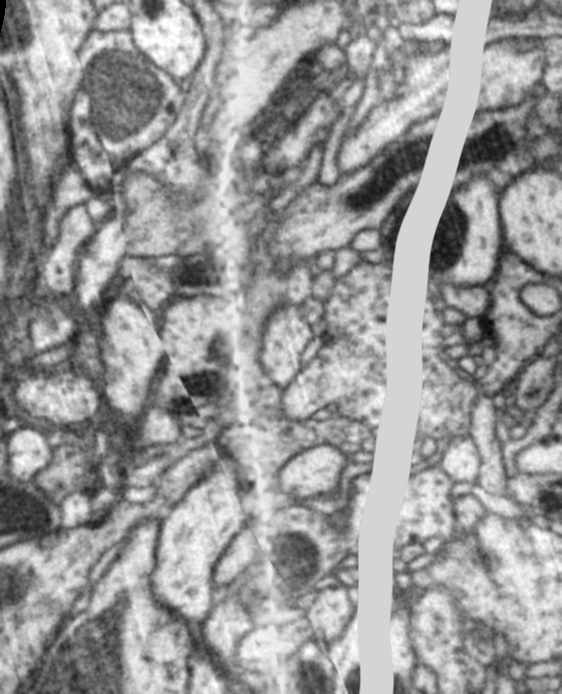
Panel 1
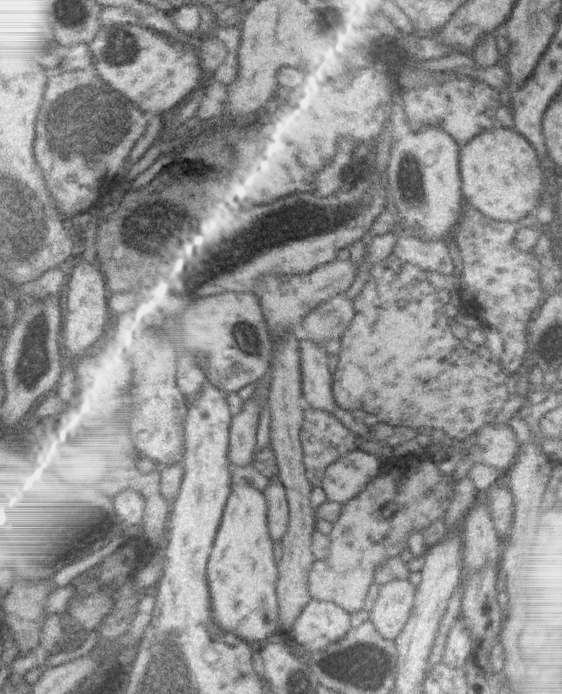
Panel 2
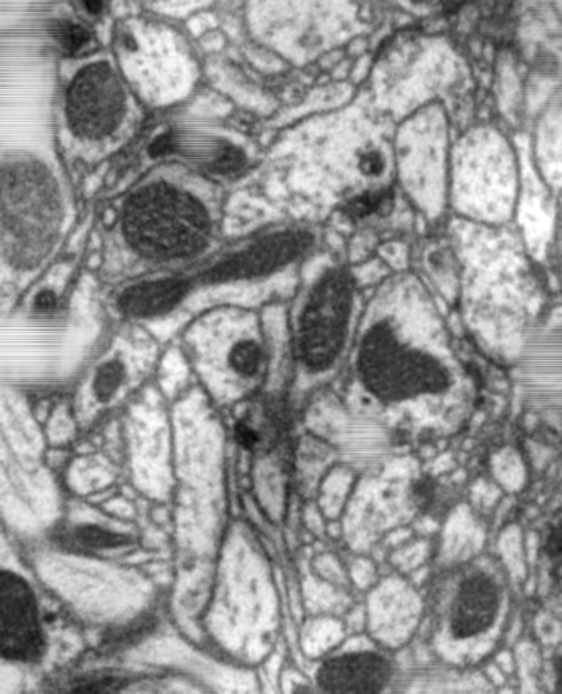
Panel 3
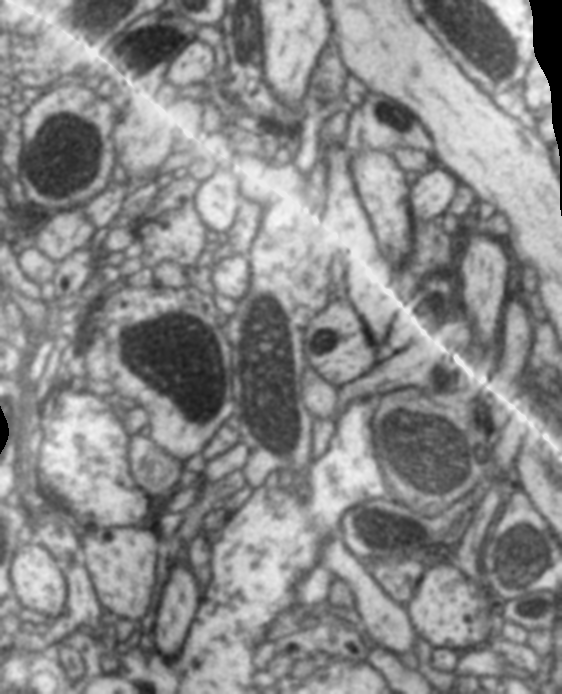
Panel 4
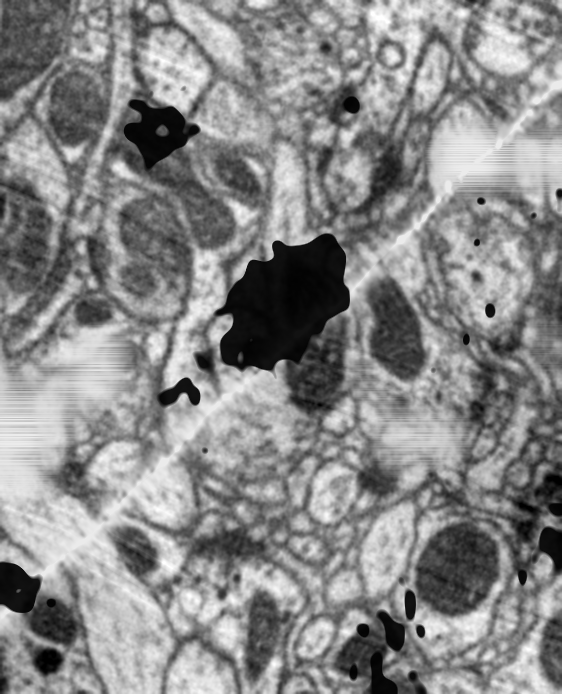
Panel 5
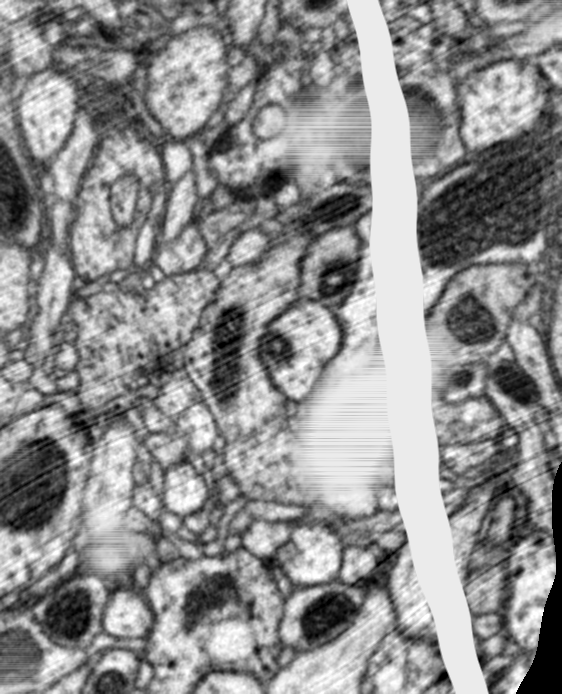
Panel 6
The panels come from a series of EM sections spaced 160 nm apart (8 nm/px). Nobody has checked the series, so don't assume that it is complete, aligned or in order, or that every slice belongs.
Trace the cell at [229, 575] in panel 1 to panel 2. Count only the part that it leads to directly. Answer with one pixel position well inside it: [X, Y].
[278, 506]

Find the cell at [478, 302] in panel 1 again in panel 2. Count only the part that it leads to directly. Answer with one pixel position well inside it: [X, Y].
[434, 257]

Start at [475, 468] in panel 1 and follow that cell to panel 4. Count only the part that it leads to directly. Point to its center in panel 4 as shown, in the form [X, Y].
[40, 268]

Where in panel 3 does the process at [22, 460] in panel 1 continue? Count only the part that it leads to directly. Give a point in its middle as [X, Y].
[85, 474]

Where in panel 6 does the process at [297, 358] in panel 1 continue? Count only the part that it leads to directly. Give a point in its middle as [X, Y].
[197, 428]

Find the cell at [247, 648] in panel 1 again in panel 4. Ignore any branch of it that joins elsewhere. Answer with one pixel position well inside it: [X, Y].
[194, 63]

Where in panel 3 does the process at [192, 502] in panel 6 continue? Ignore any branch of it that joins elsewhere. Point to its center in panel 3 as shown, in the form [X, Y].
[337, 485]

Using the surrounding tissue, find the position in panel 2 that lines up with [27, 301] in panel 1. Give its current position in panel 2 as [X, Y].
[35, 341]

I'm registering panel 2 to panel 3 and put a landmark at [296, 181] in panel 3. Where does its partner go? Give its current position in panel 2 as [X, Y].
[294, 169]

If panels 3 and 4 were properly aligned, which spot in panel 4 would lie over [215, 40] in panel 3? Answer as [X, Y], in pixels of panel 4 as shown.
[409, 650]

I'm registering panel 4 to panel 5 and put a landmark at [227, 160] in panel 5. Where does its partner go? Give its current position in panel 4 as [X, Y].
[376, 534]

